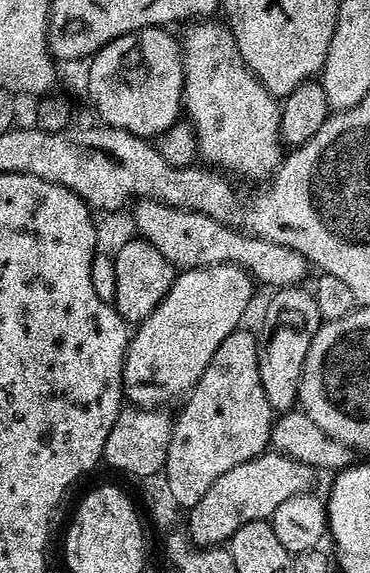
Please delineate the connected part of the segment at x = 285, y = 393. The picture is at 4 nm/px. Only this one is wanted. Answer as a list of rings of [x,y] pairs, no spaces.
[[[300,285],[286,286],[278,289],[277,294],[265,306],[265,338],[260,343],[259,380],[263,384],[263,392],[267,392],[267,400],[275,412],[294,409],[298,405],[299,384],[303,364],[307,360],[307,352],[311,348],[311,340],[323,323],[319,316],[319,308],[315,308],[315,300],[308,289]]]

